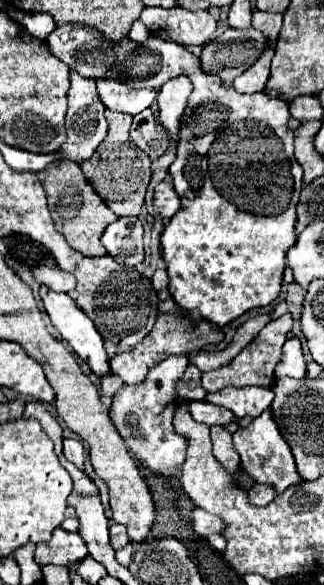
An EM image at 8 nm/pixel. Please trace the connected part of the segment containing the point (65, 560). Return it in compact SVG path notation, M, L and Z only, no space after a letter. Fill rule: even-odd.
M57 528L49 542L37 544L35 550L35 562L39 566L45 564L59 564L59 566L73 566L87 556L87 546L81 540L79 534L67 532L63 528Z

